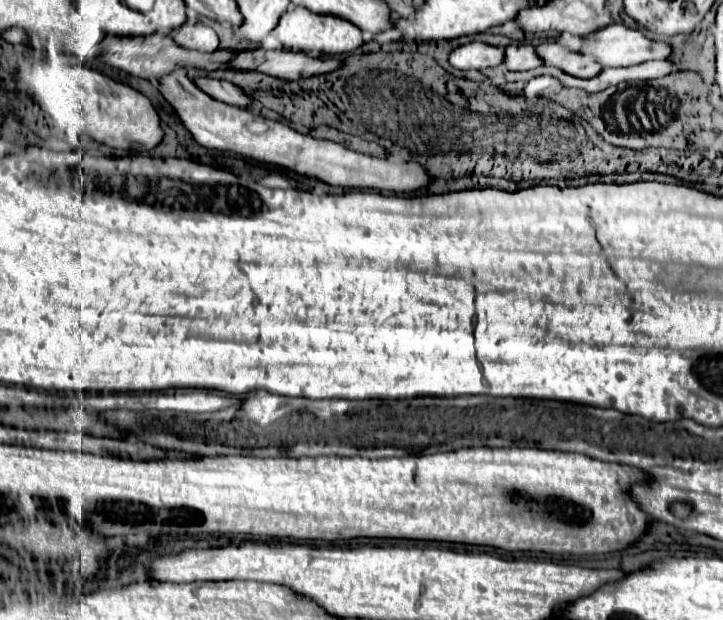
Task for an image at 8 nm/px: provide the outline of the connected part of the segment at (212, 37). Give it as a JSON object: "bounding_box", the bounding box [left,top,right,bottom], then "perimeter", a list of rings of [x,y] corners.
{"bounding_box":[176,24,220,52],"perimeter":[[[184,24],[178,32],[176,32],[176,44],[188,48],[188,50],[198,50],[198,52],[214,52],[220,44],[218,44],[218,36],[216,32],[206,26],[206,24]]]}

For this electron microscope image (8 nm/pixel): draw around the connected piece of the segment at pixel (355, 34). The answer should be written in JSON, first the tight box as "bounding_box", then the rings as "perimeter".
{"bounding_box":[272,6,364,54],"perimeter":[[[292,6],[292,10],[280,16],[278,26],[272,30],[280,44],[288,50],[298,50],[306,54],[350,54],[358,46],[364,44],[362,30],[344,18],[336,18],[330,14],[312,14],[308,8]]]}

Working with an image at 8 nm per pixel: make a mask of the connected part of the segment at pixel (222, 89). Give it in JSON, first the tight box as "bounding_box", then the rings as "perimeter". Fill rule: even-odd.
{"bounding_box":[196,78,250,108],"perimeter":[[[198,78],[196,84],[212,98],[222,100],[226,104],[232,106],[240,106],[240,108],[250,108],[250,96],[244,94],[244,90],[240,90],[238,86],[234,86],[232,82],[226,80],[214,80],[214,78]]]}

